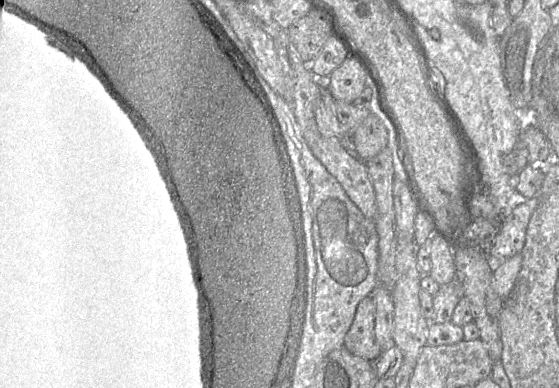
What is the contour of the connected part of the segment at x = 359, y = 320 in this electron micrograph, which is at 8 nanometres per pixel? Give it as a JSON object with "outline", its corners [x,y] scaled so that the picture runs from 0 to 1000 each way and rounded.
{"outline":[[[662,760],[642,784],[631,832],[617,866],[615,892],[630,912],[671,933],[683,902],[671,871],[673,784]]]}

